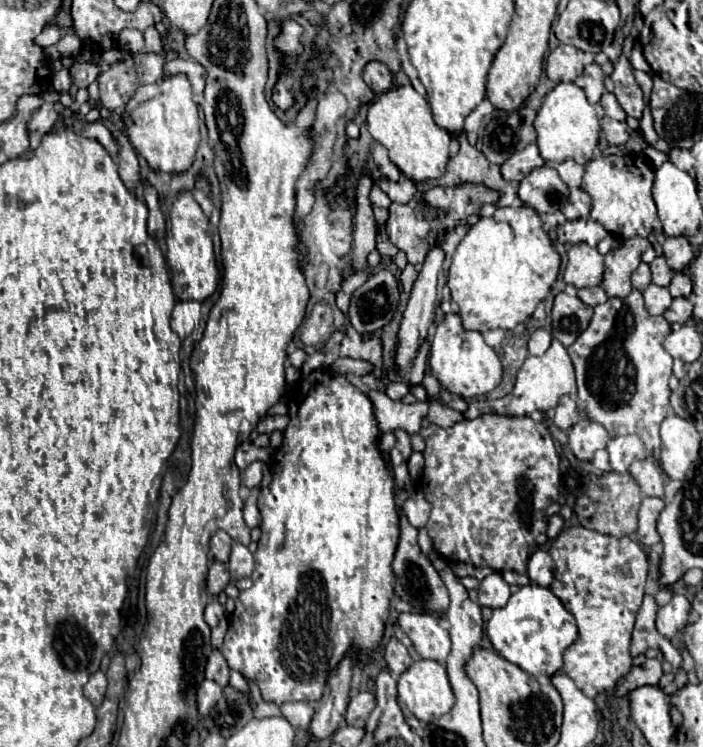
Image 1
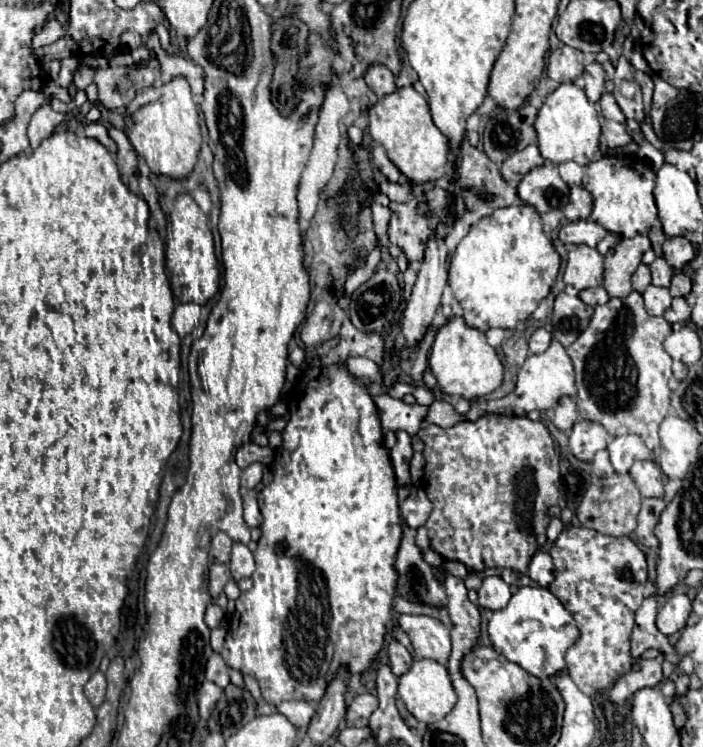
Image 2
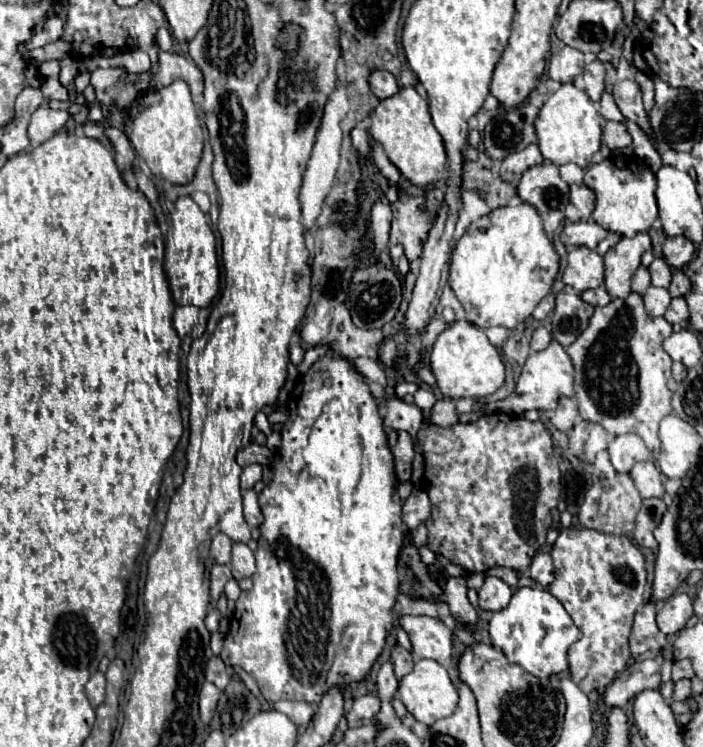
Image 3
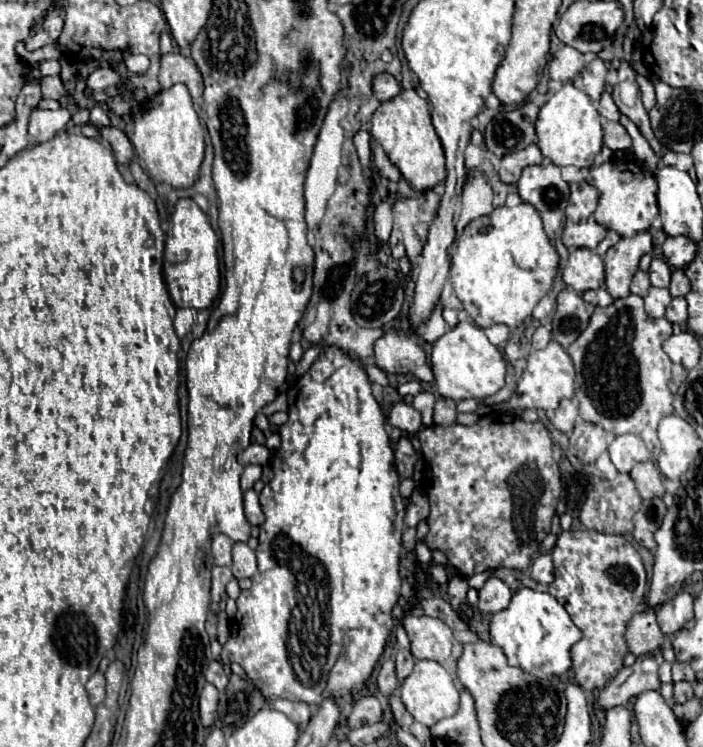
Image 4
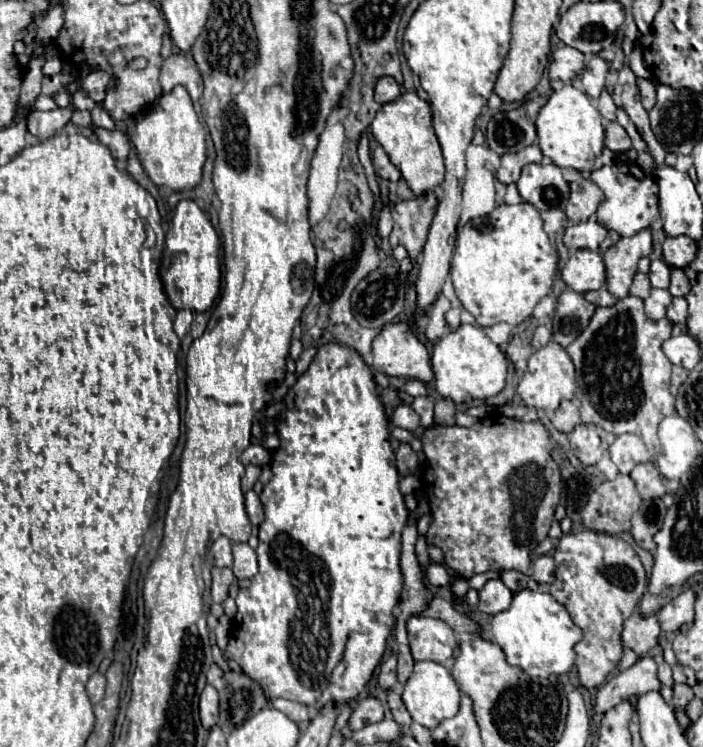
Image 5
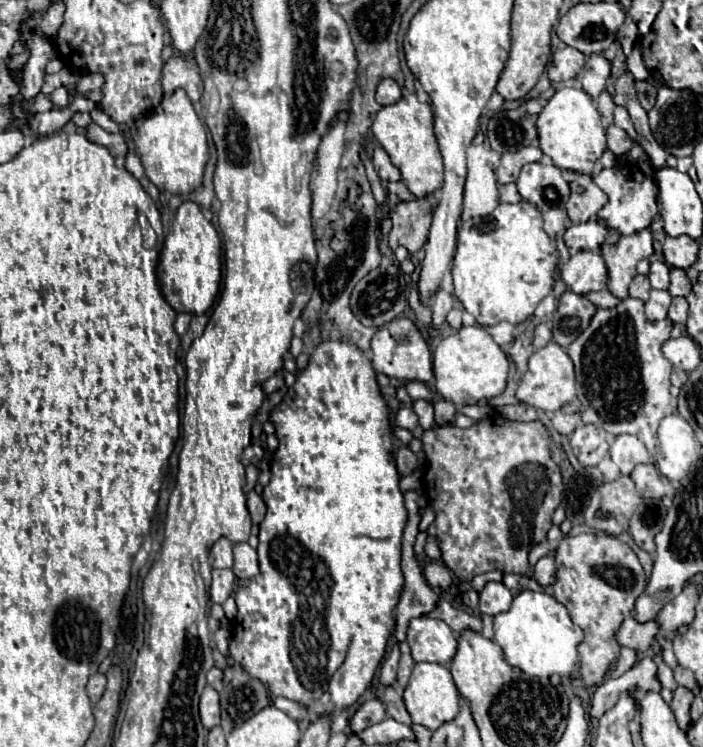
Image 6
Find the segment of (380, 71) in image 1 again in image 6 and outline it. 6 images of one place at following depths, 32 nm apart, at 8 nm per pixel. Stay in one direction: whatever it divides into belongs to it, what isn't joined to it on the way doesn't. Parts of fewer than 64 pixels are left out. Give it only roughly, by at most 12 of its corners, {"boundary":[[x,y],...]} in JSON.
{"boundary":[[392,78],[380,80],[376,102],[394,104],[402,90]]}

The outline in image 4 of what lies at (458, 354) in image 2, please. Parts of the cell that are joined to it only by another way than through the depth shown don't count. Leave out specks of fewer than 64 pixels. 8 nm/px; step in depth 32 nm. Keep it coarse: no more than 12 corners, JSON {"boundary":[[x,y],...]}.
{"boundary":[[458,322],[434,342],[438,392],[486,398],[506,362],[484,330]]}

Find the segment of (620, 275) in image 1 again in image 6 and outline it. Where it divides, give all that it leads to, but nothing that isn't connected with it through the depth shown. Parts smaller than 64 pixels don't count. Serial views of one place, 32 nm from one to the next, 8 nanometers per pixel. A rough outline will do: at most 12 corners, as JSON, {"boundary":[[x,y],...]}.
{"boundary":[[644,228],[604,246],[608,290],[628,296],[636,264],[652,254]]}

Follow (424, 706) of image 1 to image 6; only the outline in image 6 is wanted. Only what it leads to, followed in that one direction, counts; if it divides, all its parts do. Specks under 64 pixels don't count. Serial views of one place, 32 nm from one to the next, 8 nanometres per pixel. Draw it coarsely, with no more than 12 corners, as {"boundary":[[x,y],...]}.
{"boundary":[[418,662],[404,688],[414,724],[436,730],[460,710],[448,668]]}

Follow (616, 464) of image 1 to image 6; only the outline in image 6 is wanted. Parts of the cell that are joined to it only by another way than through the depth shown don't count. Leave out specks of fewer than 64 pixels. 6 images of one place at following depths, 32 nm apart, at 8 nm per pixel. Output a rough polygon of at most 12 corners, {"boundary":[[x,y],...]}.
{"boundary":[[616,436],[610,458],[622,474],[652,460],[644,442]]}

